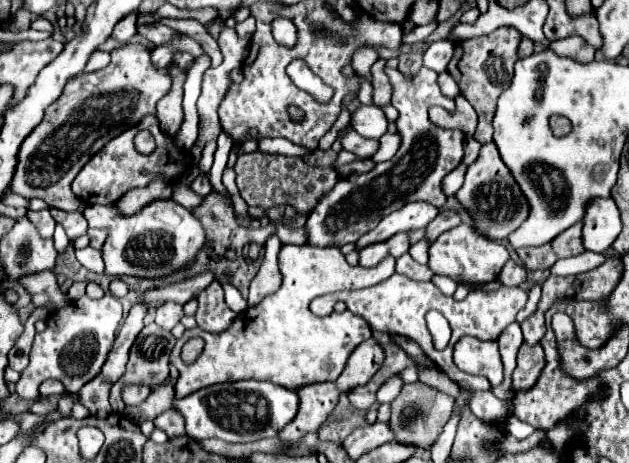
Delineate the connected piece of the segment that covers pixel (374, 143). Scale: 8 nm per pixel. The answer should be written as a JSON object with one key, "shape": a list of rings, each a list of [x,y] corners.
{"shape":[[[346,130],[340,138],[342,142],[342,148],[348,150],[348,152],[354,152],[358,154],[360,158],[370,158],[376,150],[378,150],[378,140],[368,140],[364,136],[360,136],[358,132],[354,130]]]}

